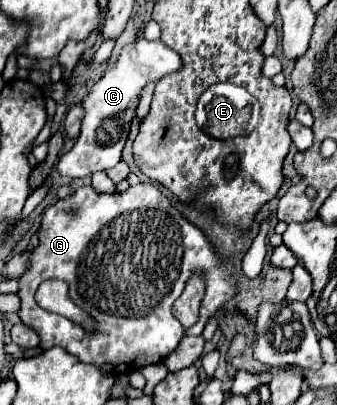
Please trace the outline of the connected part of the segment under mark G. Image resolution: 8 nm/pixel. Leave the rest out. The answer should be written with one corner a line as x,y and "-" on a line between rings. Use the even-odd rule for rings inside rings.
139,183
129,187
125,193
97,193
93,187
79,187
73,195
51,205
43,215
39,245
35,253
31,253
25,273
19,277
19,317
27,327
35,329
41,335
41,349
59,345
79,361
97,365
103,373
125,375
147,365
161,363
169,353
177,349
183,335
201,335
209,317
213,317
217,309
237,293
237,287
229,279
231,269
233,265
223,261
215,253
201,229
189,223
175,209
159,187
151,183
-
193,273
199,273
203,277
205,295
201,301
199,321
193,327
183,329
183,325
173,317
171,305
183,293
-
47,279
61,279
69,285
69,297
73,299
73,303
87,311
87,315
91,315
95,321
95,339
85,339
85,329
71,319
45,311
37,305
35,291

